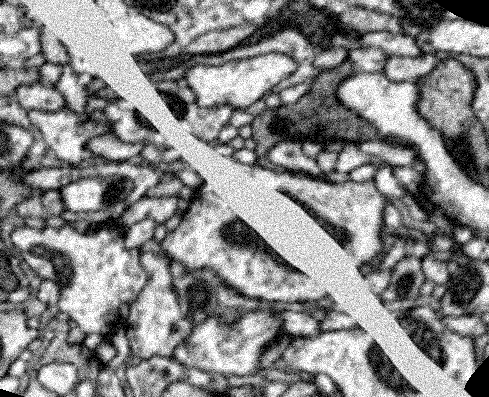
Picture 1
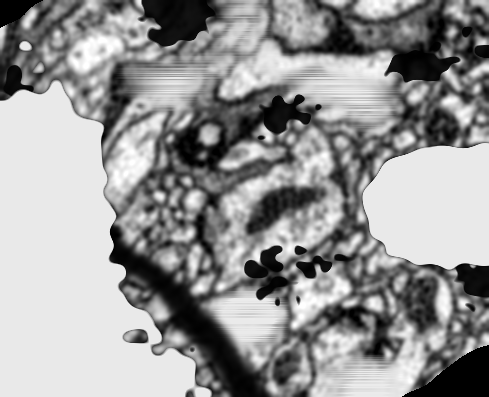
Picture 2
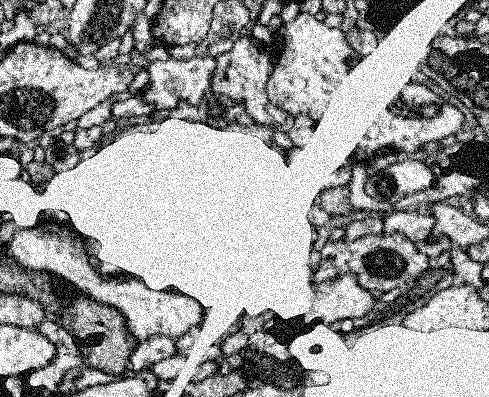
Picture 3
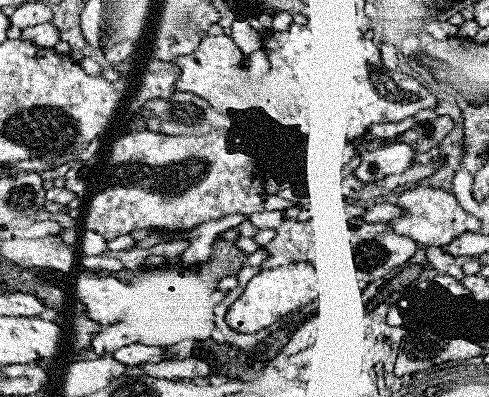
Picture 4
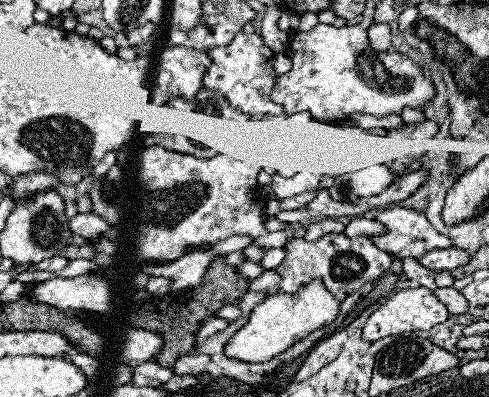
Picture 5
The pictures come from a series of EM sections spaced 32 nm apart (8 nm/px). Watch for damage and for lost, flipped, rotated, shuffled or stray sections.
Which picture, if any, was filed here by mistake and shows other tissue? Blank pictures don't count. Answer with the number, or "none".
none

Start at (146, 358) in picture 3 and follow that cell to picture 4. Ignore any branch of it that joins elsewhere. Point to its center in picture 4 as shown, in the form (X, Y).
(123, 334)

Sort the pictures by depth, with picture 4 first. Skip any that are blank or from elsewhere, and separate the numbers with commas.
4, 5, 1, 3, 2

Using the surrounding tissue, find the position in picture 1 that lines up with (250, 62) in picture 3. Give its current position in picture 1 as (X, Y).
(144, 326)

